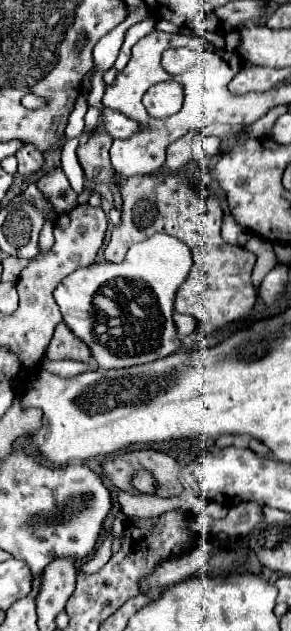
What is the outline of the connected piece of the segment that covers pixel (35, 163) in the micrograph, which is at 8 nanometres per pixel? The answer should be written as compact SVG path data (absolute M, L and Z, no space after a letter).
M32 142L22 144L22 148L16 152L16 160L18 160L18 174L24 178L30 178L44 164L42 152Z

